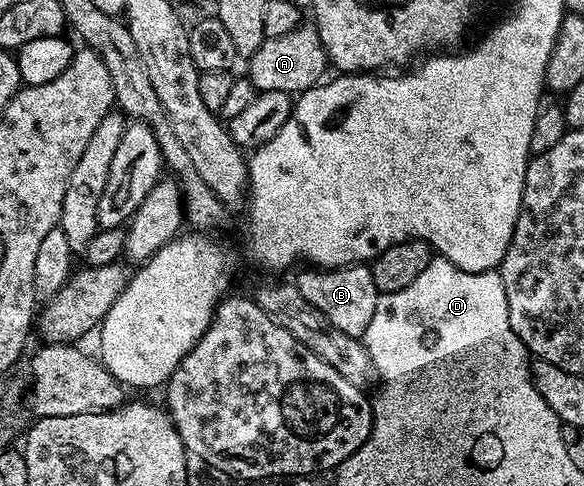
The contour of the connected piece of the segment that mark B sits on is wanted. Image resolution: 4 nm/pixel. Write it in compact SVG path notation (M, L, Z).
M355 263L352 267L333 267L330 269L303 269L293 279L295 287L313 305L313 309L321 309L329 321L333 321L341 333L349 333L349 337L362 340L365 329L369 329L369 320L377 310L377 301L381 292L373 285L373 273L370 266Z

